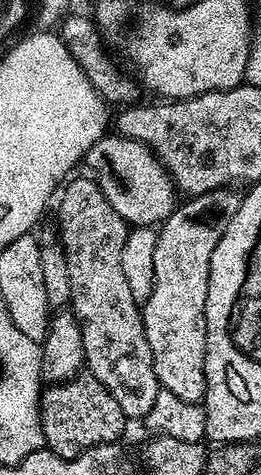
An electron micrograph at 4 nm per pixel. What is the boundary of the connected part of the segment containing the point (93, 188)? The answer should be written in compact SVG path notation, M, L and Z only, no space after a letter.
M74 176L60 190L56 202L55 229L65 249L67 275L70 276L69 305L83 331L88 372L99 379L107 391L111 391L111 399L119 403L119 411L123 411L126 419L144 419L151 407L155 407L159 386L151 343L147 343L141 318L142 306L135 295L131 295L127 275L123 275L123 243L127 243L131 226L121 218L119 211L115 211L115 207L111 207L111 203L107 203L92 176L84 176Z

